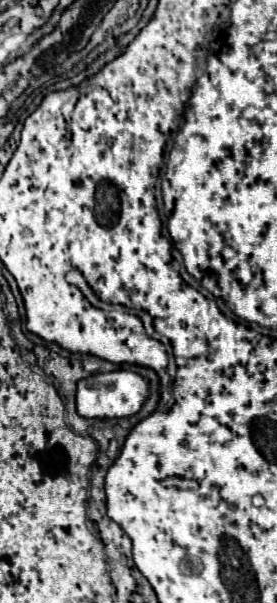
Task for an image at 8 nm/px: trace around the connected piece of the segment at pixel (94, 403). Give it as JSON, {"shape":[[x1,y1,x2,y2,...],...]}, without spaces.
{"shape":[[133,371,97,373,77,383,77,413,87,419,119,419,139,413,149,397,149,383]]}

